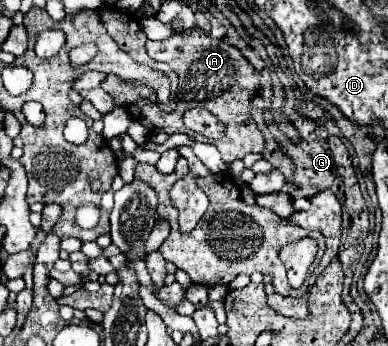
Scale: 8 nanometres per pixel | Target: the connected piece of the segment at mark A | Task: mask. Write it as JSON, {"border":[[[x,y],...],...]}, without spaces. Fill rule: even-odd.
{"border":[[[194,28],[192,32],[174,34],[166,40],[162,40],[162,42],[150,40],[146,44],[146,52],[152,60],[170,58],[170,66],[178,76],[176,110],[172,113],[166,113],[158,106],[150,106],[146,103],[146,100],[138,100],[129,106],[129,112],[134,120],[138,120],[146,126],[151,134],[158,133],[159,128],[162,132],[173,134],[178,132],[178,128],[172,128],[175,118],[178,122],[174,124],[180,124],[184,110],[202,106],[202,108],[210,110],[226,128],[226,136],[222,140],[216,140],[218,144],[214,144],[220,150],[226,164],[228,164],[230,156],[240,156],[240,154],[264,150],[262,132],[252,122],[252,116],[250,116],[250,110],[248,110],[248,106],[252,104],[252,98],[258,92],[258,74],[248,64],[248,60],[240,54],[238,48],[230,46],[226,40],[214,40],[214,38],[206,36],[200,28]],[[178,70],[190,70],[190,74],[178,74]]]}

